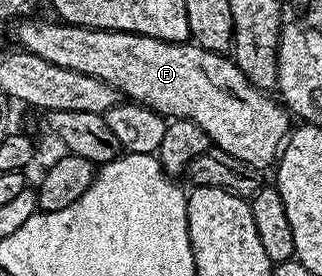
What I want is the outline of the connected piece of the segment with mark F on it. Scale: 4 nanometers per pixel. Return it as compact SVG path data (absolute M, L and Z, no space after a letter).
M57 24L20 26L18 41L22 45L19 46L27 53L40 55L40 59L49 65L103 77L117 85L119 90L126 92L127 89L134 96L131 98L151 105L169 118L196 122L204 127L217 148L228 151L228 155L236 155L236 159L244 159L244 163L252 163L252 167L265 170L266 165L273 166L277 162L280 150L287 144L292 132L291 114L277 96L271 95L261 85L253 85L229 56L222 57L221 52L213 53L193 43L161 41L158 37L120 33L112 29L85 29L83 25Z

